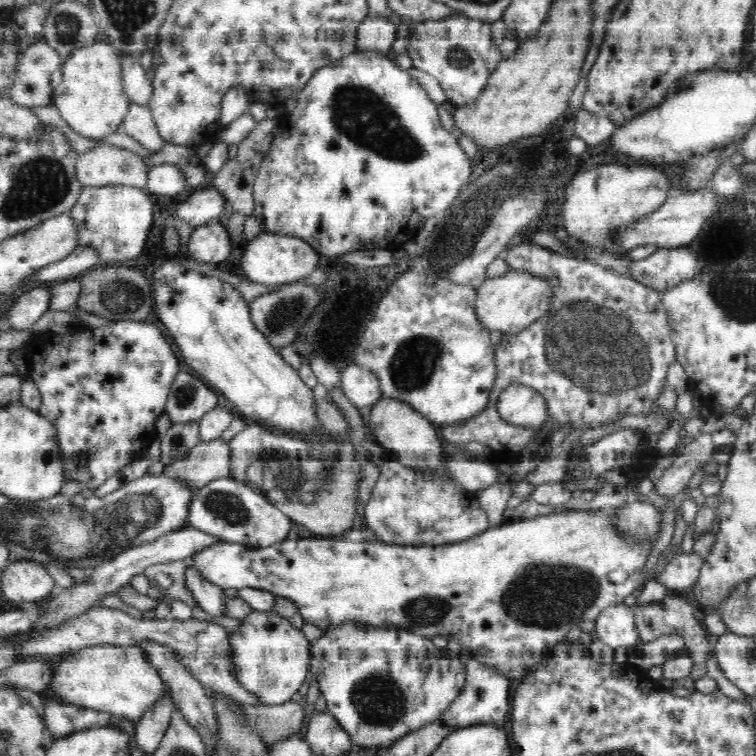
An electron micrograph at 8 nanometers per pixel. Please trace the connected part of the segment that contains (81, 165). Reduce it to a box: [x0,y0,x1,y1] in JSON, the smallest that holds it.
[75,142,148,190]

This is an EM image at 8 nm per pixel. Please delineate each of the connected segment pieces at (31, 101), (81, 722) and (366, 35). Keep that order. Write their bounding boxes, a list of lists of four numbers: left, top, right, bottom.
[[8,39,62,107],[41,696,116,740],[356,15,397,55]]

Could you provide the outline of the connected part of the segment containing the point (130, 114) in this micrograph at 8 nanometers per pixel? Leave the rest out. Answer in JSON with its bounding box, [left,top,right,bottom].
[120,104,164,153]

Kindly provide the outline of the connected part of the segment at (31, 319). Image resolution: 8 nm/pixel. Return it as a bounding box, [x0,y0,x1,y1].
[8,287,50,330]

